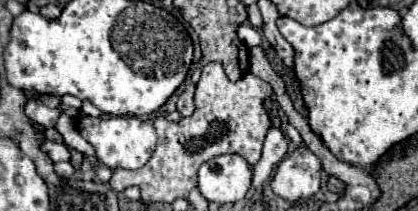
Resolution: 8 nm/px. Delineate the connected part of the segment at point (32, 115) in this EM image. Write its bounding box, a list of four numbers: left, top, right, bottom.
[26,98,62,127]

